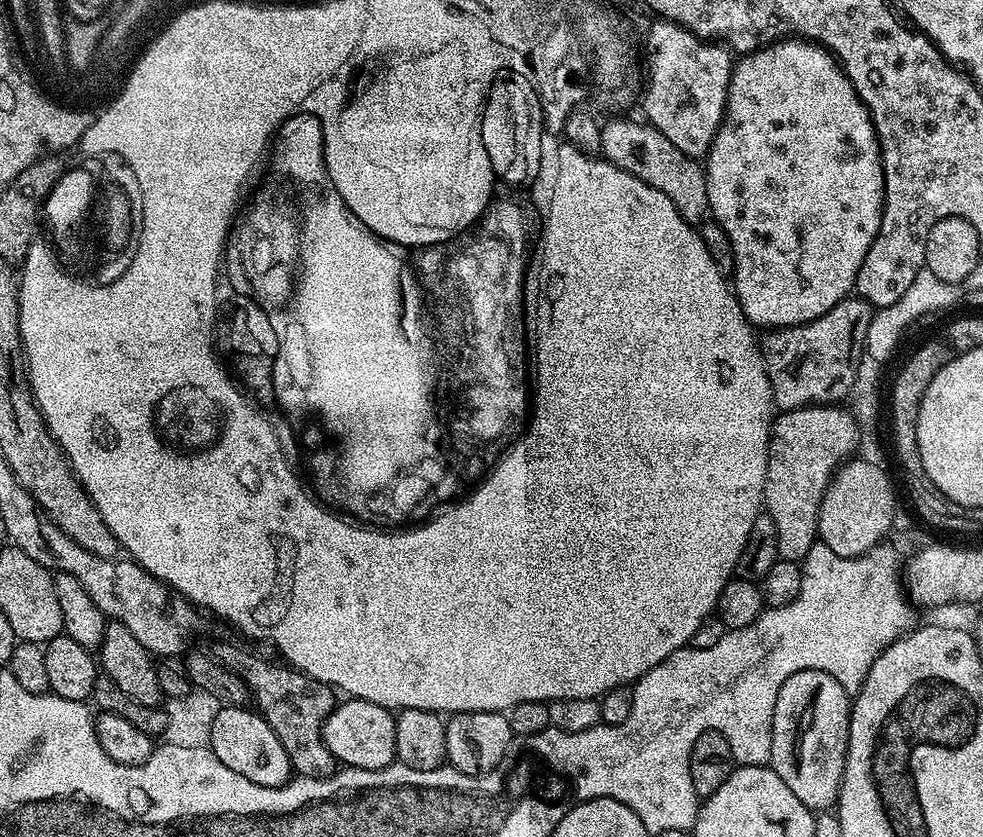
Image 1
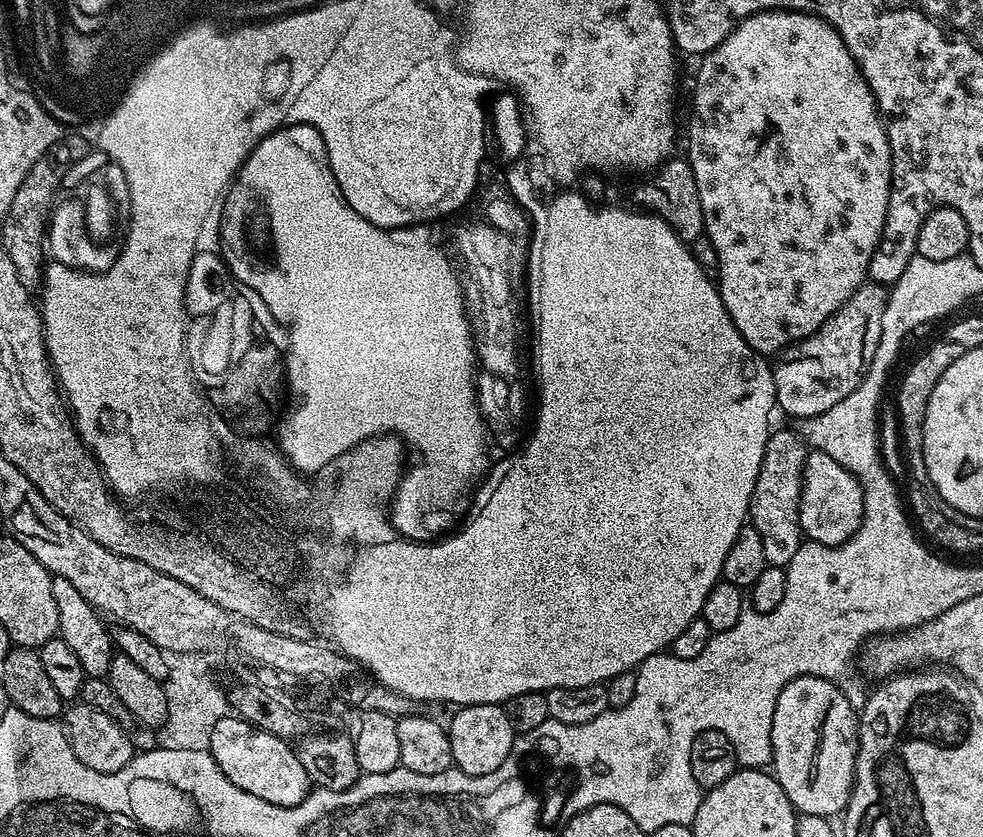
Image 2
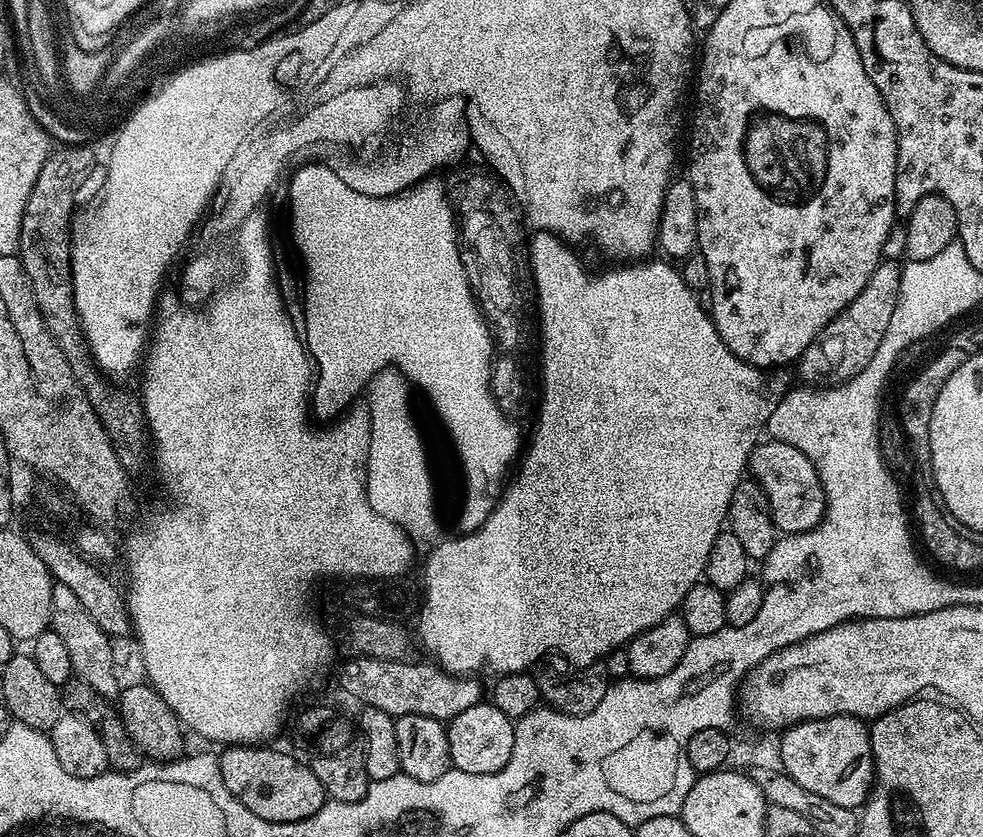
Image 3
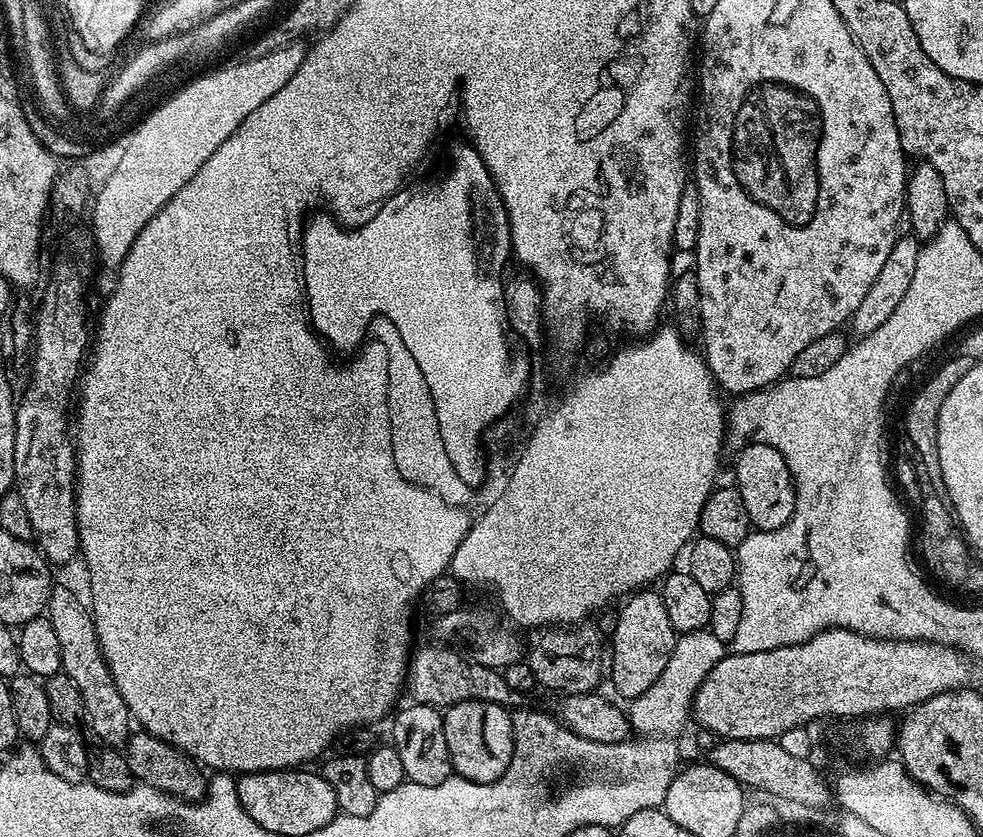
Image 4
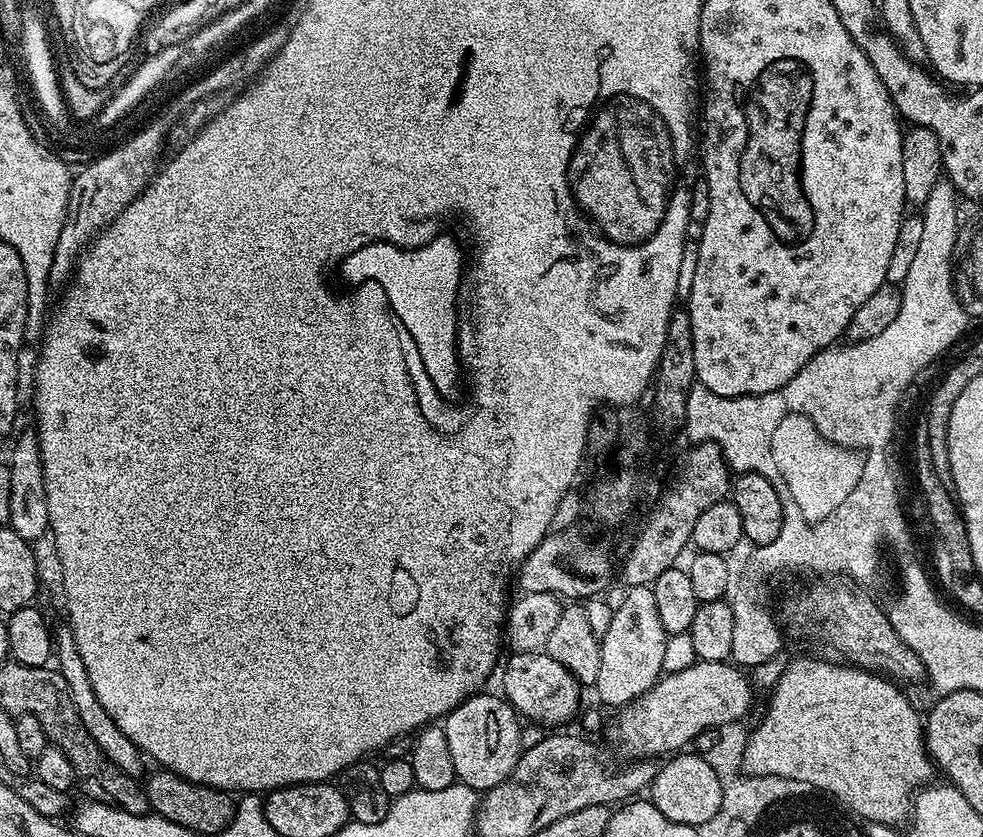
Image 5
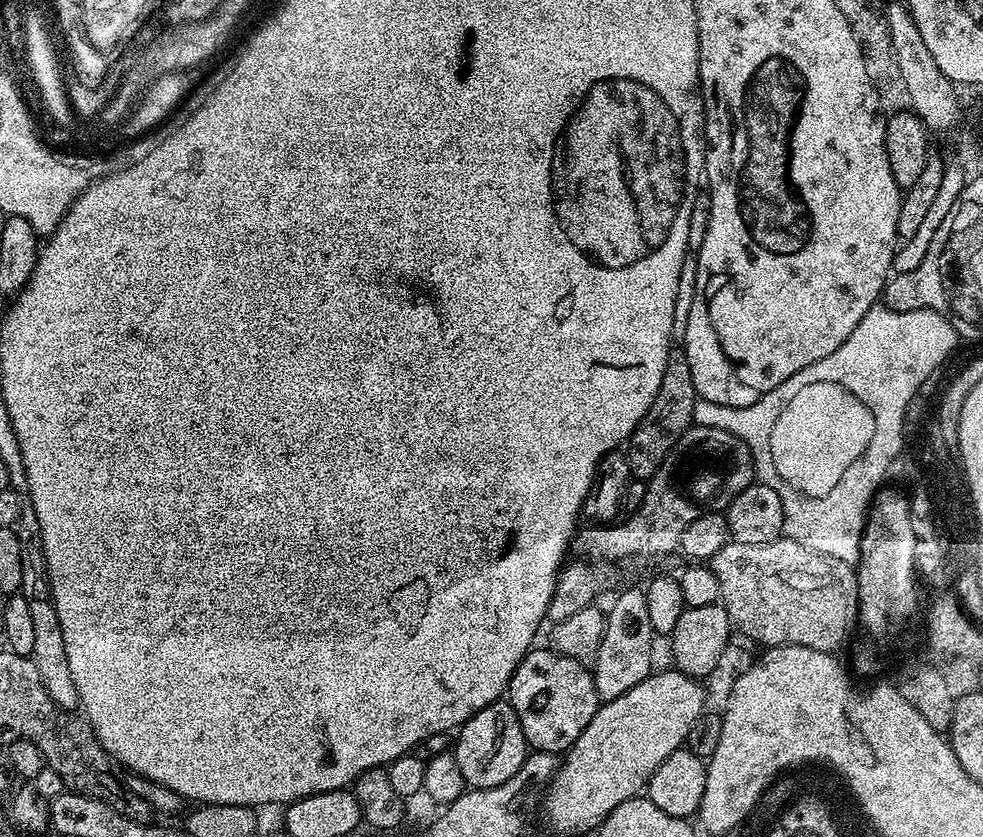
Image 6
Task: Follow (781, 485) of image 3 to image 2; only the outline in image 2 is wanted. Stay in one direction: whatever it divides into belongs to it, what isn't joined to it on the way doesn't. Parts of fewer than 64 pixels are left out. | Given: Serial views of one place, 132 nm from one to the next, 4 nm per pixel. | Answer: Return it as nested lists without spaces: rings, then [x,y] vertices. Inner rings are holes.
[[[809,451],[808,460],[804,463],[804,485],[800,495],[800,530],[811,543],[836,548],[845,544],[860,529],[864,517],[864,488],[853,472],[848,472],[830,454]]]

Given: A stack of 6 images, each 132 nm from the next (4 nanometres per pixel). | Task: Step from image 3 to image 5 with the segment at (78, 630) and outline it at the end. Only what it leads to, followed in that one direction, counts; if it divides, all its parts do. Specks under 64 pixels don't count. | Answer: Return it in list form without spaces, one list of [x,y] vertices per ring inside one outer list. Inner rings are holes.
[[[67,626],[55,629],[54,664],[60,677],[64,679],[70,702],[74,702],[74,710],[78,710],[78,718],[82,718],[82,726],[86,726],[90,738],[94,738],[94,742],[98,742],[98,750],[102,750],[102,754],[106,754],[106,758],[110,758],[110,762],[114,762],[114,766],[118,766],[118,770],[122,770],[126,775],[143,777],[145,775],[143,762],[145,763],[145,761],[142,759],[141,753],[134,746],[134,742],[130,742],[130,738],[126,738],[126,734],[122,734],[122,730],[118,730],[114,718],[110,718],[110,714],[106,714],[106,710],[102,710],[102,702],[98,702],[98,694],[94,694],[94,686],[90,686],[90,674],[86,674],[86,665],[82,662],[82,654],[78,654],[78,642],[74,642],[74,634]]]

